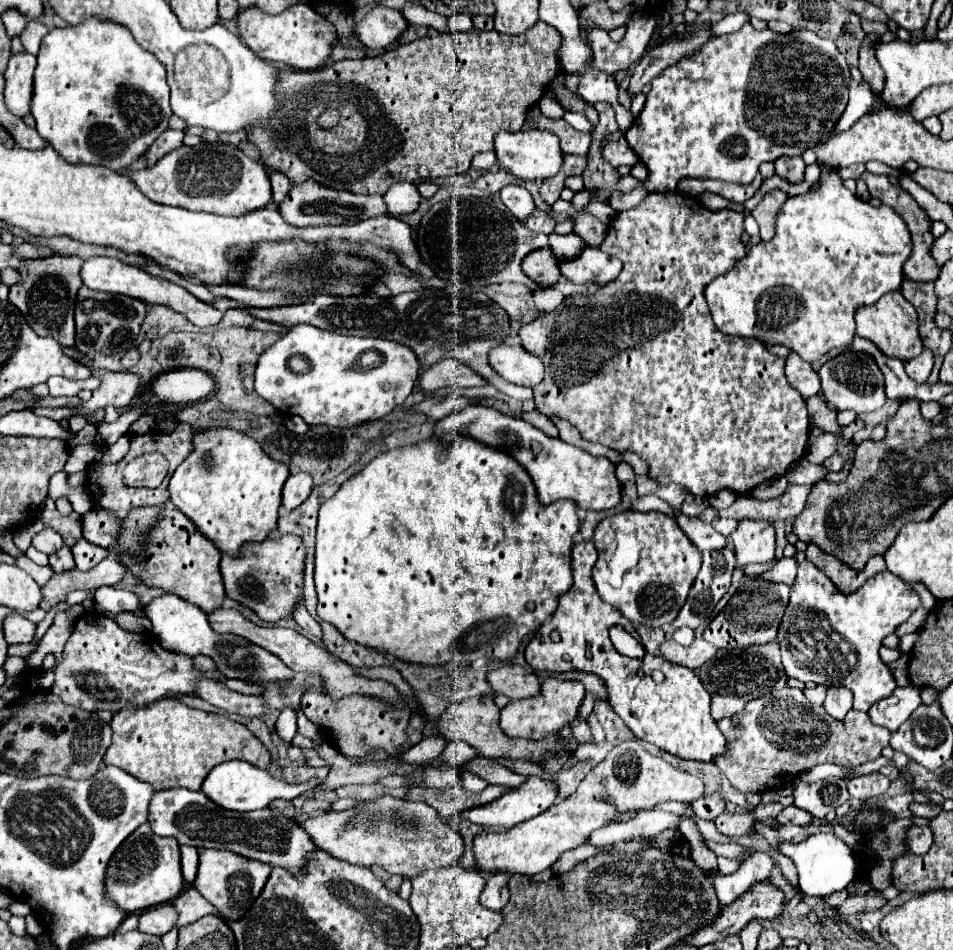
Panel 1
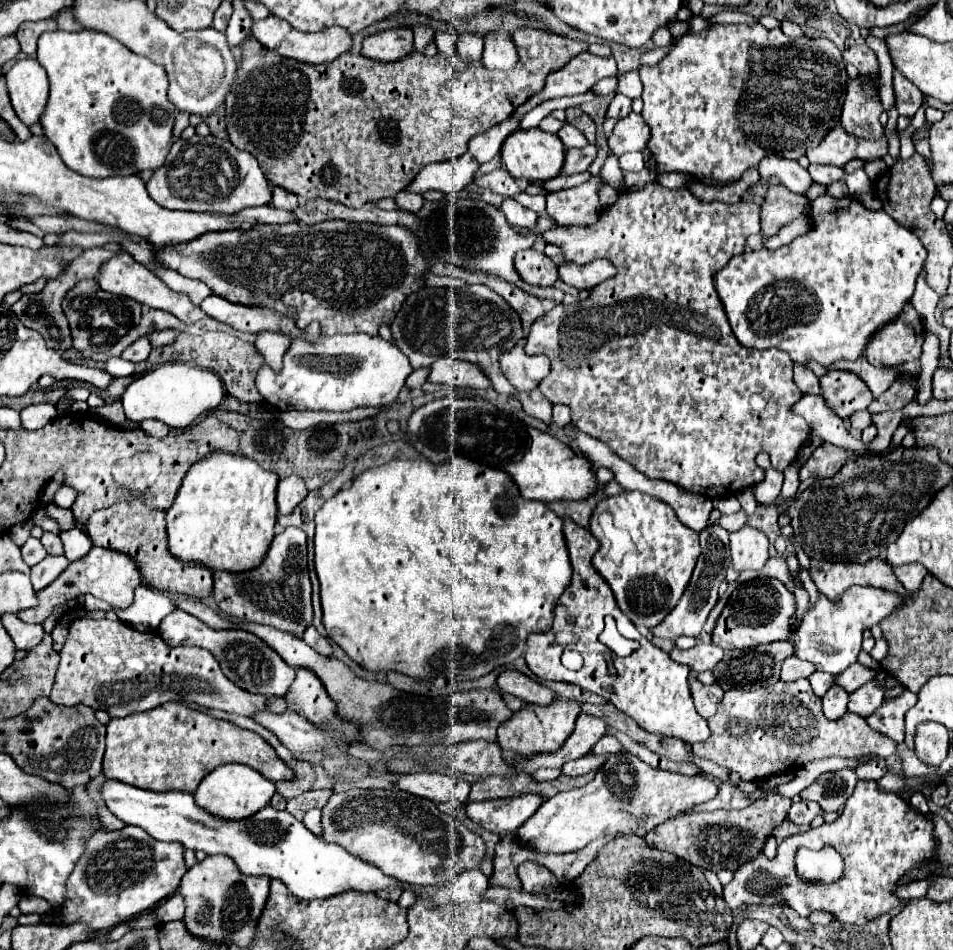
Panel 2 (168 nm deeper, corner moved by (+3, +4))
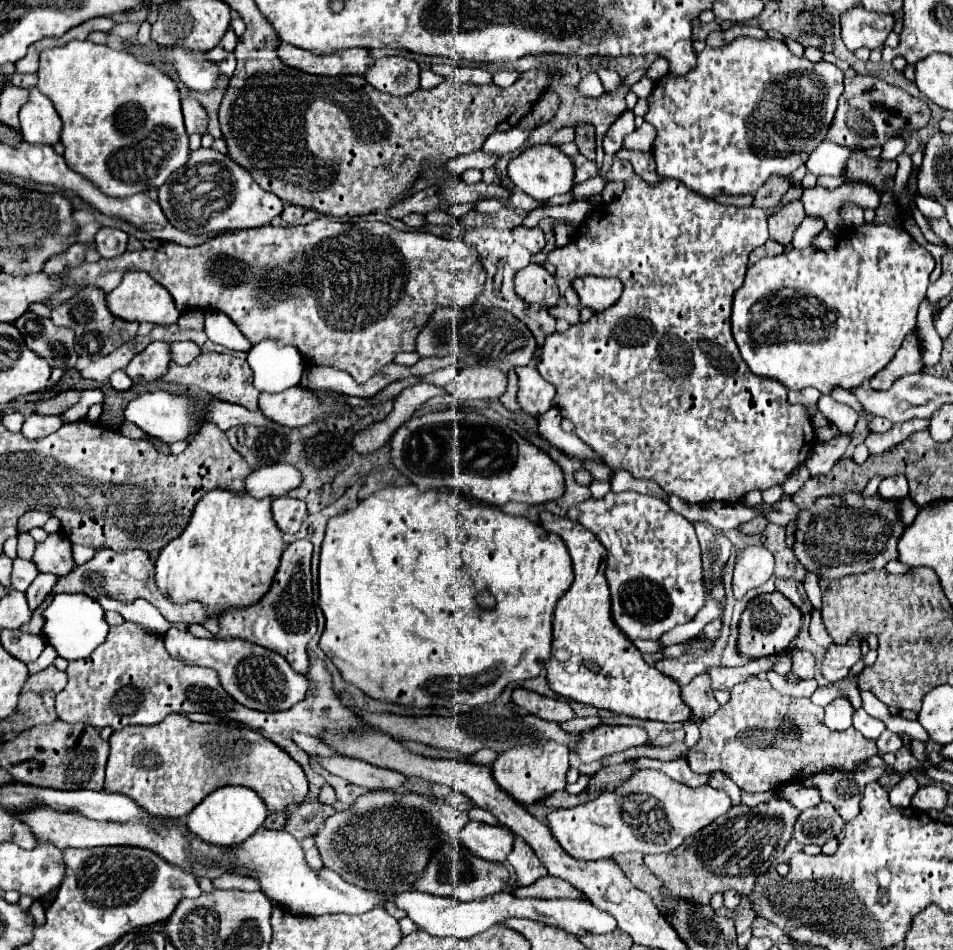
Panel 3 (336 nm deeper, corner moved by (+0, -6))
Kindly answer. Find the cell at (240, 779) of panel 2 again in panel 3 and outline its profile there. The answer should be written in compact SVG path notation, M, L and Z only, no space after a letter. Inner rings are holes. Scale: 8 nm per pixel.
M224 786L210 792L186 816L186 826L190 828L190 832L194 832L198 838L202 838L208 844L234 846L234 844L240 844L244 838L252 836L264 824L266 816L268 816L268 808L264 806L264 800L258 798L258 794L252 788Z

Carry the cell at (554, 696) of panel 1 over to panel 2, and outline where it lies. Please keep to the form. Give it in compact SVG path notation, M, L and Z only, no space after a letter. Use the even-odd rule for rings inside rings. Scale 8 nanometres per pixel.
M563 698L555 700L549 706L529 704L523 710L515 712L513 720L509 720L509 724L499 726L497 730L497 744L501 746L503 762L509 766L515 766L519 760L529 760L535 754L559 750L569 738L569 734L573 732L577 712L579 712L579 704L575 700L563 700Z

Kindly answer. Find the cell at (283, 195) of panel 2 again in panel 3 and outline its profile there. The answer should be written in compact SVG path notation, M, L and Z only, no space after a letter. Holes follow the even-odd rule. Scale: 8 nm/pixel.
M284 206L284 212L280 214L280 218L282 218L284 222L292 224L292 222L296 222L302 214L304 214L304 208L300 208L300 206Z

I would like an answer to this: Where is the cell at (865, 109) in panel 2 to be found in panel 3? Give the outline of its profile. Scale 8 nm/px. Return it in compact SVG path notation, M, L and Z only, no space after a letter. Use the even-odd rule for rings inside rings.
M850 150L850 160L848 160L848 170L846 176L850 182L868 182L872 184L878 192L884 192L884 180L896 172L898 164L896 160L880 160L868 156L864 150Z

